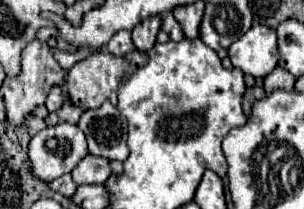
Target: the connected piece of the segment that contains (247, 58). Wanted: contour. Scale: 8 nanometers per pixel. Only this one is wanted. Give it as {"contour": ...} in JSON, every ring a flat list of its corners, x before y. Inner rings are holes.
{"contour":[[263,25,251,27,229,47,229,59,243,73,265,79,279,61,275,29]]}

